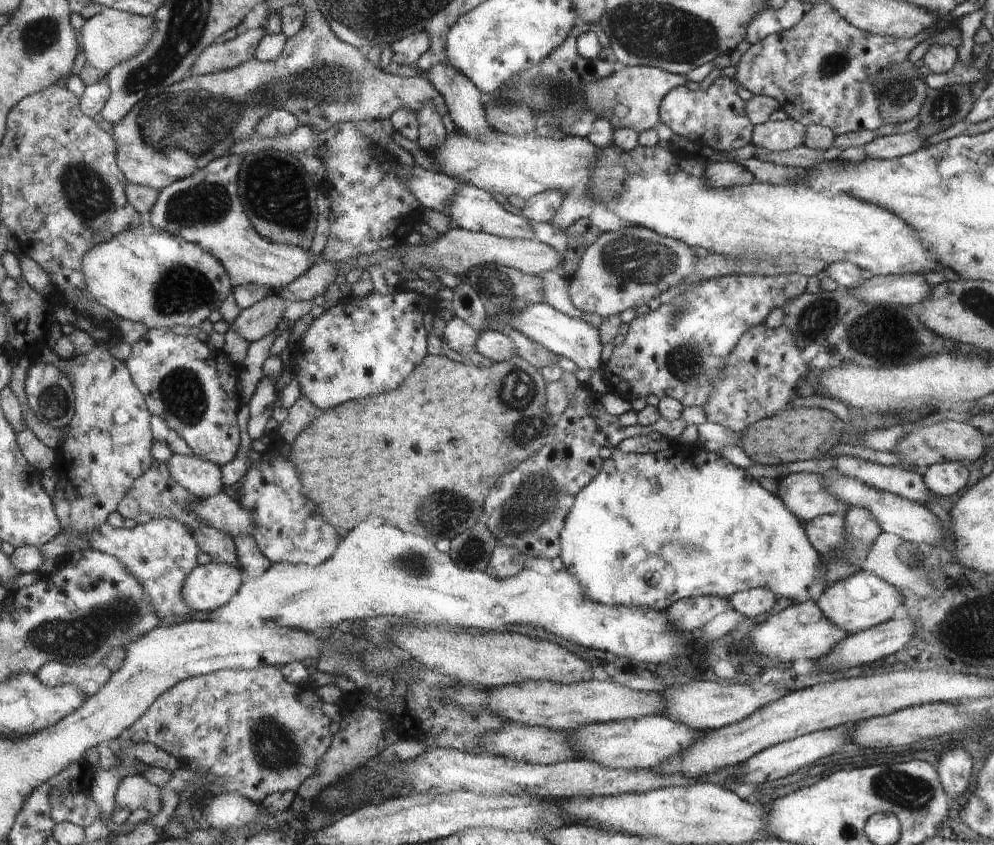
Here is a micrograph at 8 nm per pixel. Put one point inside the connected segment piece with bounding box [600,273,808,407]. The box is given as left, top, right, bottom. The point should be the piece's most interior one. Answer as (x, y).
(680, 350)

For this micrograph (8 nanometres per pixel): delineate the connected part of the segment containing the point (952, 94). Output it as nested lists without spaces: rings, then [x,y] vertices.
[[[970,84],[946,85],[939,89],[929,89],[922,105],[918,131],[926,138],[950,128],[960,120],[965,120],[976,102],[975,90]]]

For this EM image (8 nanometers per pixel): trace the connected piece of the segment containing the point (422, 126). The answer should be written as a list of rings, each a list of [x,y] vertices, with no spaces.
[[[426,102],[420,112],[417,112],[419,124],[418,144],[422,150],[431,153],[440,148],[446,140],[447,134],[442,123],[442,115],[436,110],[432,102]]]

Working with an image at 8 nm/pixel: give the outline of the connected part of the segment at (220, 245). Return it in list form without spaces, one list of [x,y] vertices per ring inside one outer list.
[[[228,154],[211,162],[210,166],[199,170],[190,178],[176,181],[173,185],[161,191],[158,204],[151,214],[152,223],[156,229],[165,230],[189,240],[191,243],[202,245],[204,250],[210,251],[216,258],[225,263],[233,278],[234,286],[260,285],[274,293],[283,293],[292,282],[304,275],[314,263],[311,251],[299,246],[286,243],[275,243],[258,234],[255,227],[244,212],[238,192],[238,173],[245,155]]]

